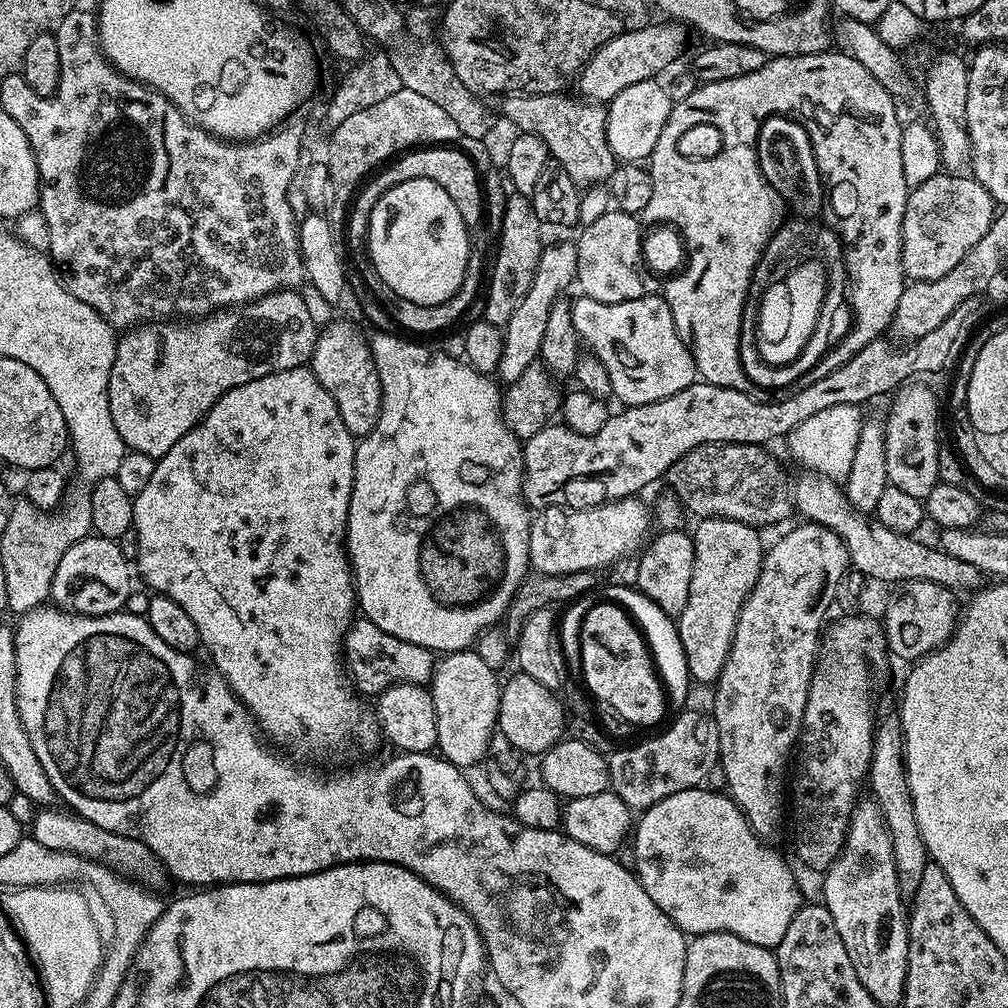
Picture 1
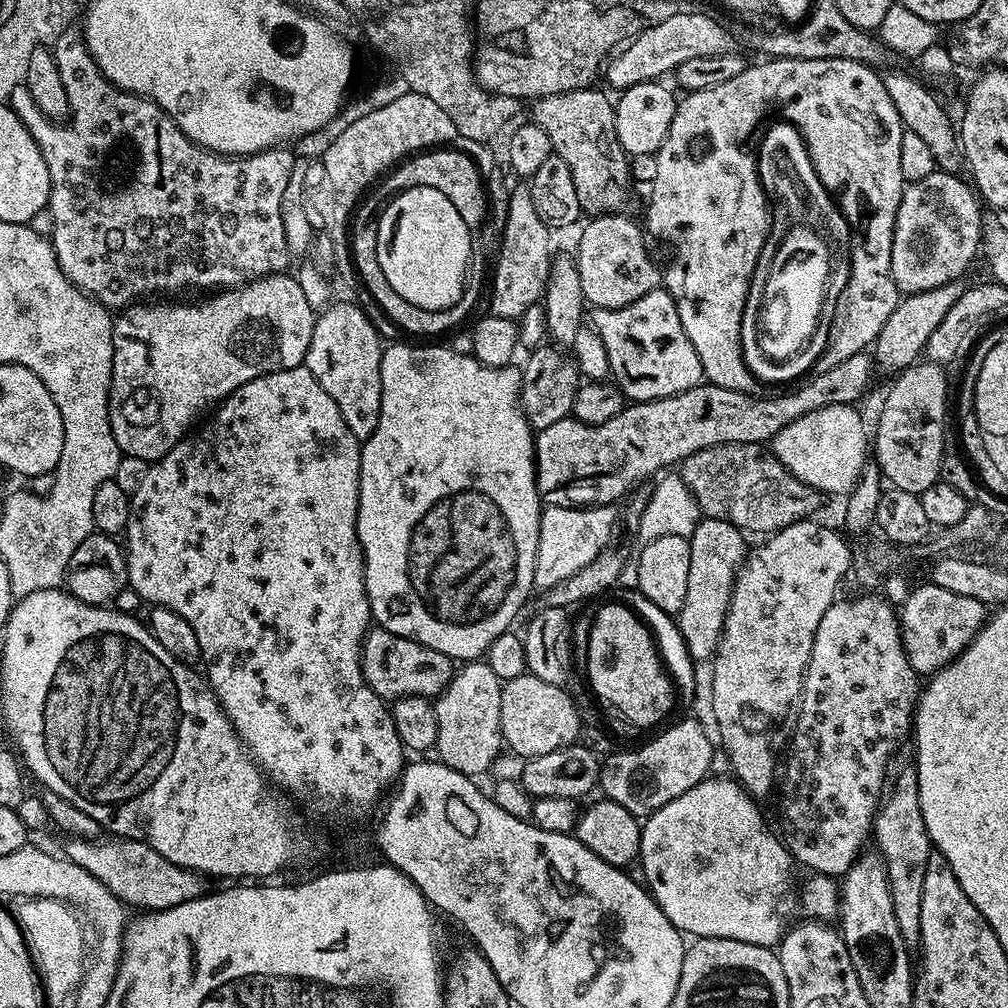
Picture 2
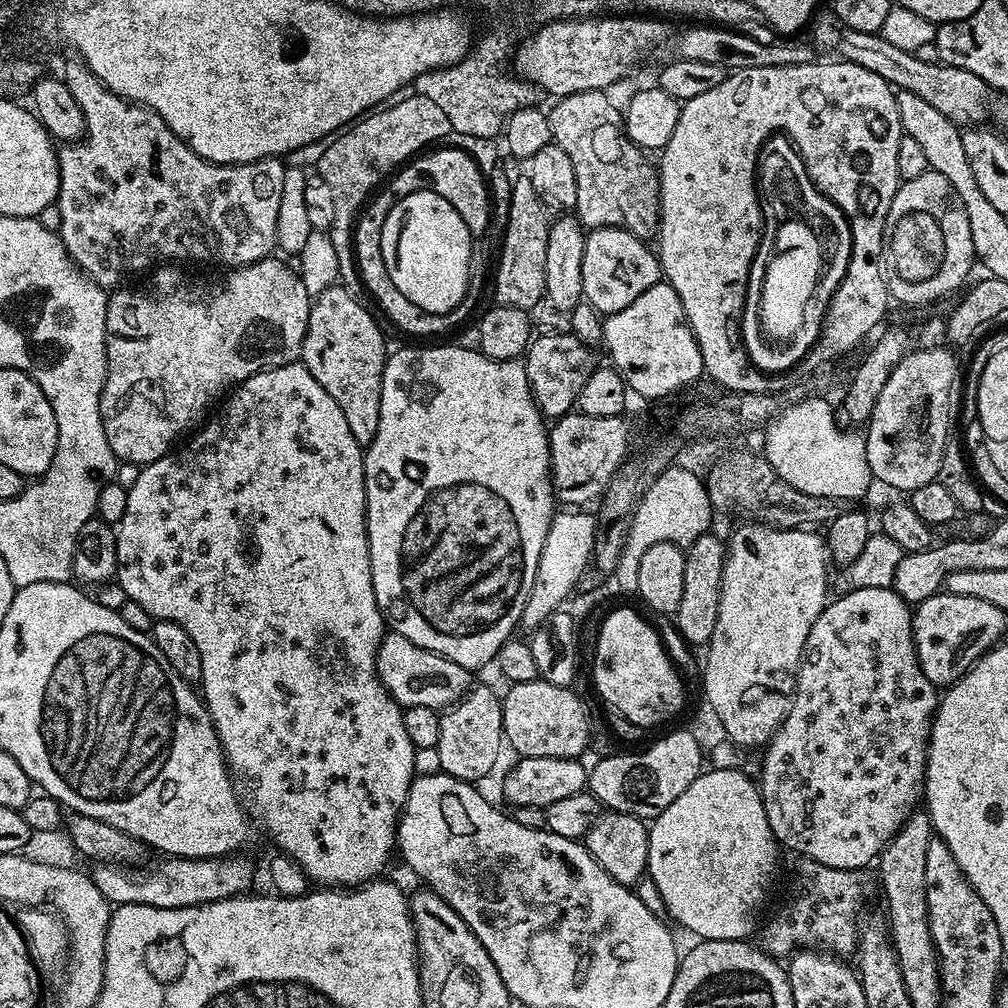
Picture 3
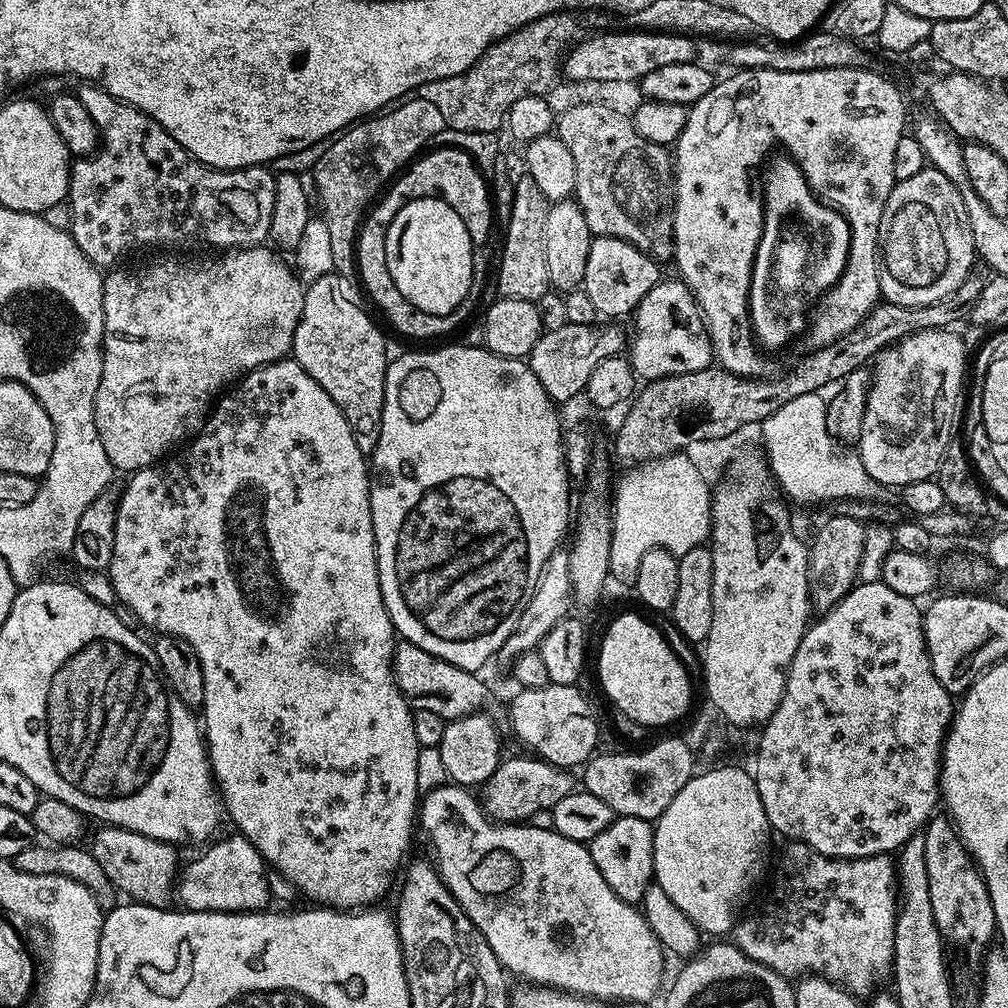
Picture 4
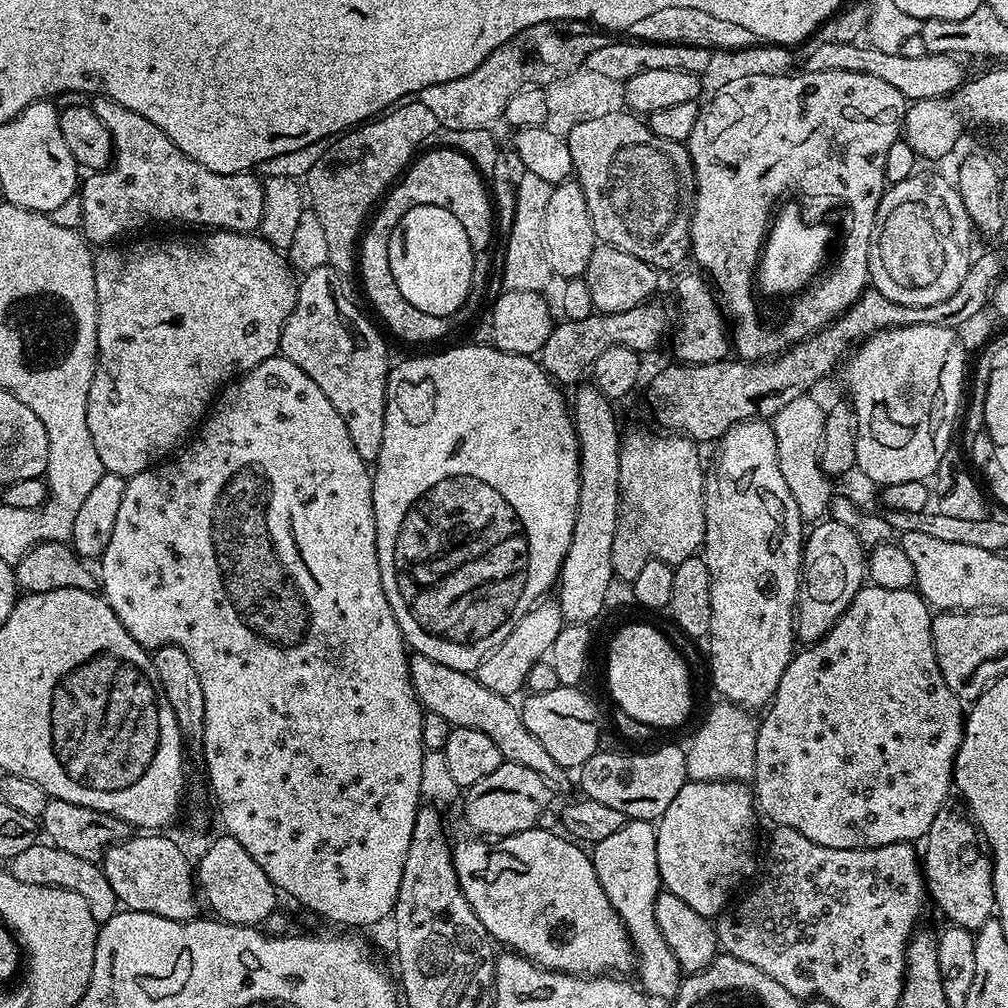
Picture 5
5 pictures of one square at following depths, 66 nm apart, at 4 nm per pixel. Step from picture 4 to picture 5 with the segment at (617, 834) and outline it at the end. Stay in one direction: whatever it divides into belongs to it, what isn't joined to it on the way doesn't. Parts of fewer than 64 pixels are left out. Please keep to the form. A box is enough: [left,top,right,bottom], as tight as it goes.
[590,820,682,1002]

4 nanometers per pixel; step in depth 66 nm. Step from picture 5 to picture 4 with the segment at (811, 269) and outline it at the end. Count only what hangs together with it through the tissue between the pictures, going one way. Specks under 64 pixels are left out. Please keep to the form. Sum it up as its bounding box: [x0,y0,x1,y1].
[748,154,852,350]

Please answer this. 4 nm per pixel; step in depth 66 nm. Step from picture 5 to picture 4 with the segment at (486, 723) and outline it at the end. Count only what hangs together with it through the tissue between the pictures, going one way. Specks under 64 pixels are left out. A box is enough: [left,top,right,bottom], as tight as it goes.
[392,640,488,722]

